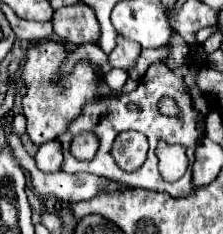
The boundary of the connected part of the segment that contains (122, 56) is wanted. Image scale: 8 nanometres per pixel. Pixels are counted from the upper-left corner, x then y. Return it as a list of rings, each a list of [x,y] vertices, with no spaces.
[[[118,37],[118,45],[116,49],[108,55],[108,61],[112,67],[118,67],[118,69],[124,69],[124,71],[130,71],[136,67],[136,61],[140,57],[140,51],[142,47],[134,41],[128,41],[124,37]]]

